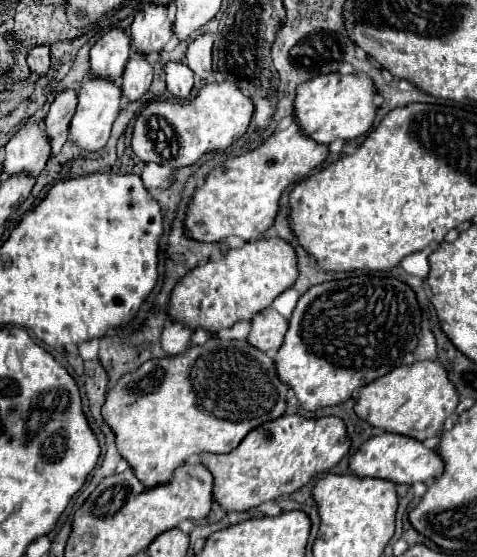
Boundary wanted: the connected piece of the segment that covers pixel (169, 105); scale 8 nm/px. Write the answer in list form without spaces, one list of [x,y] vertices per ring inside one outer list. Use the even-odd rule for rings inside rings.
[[[208,82],[190,102],[154,100],[136,118],[132,150],[144,162],[156,162],[172,168],[192,166],[206,152],[226,150],[250,126],[254,104],[232,82]]]

